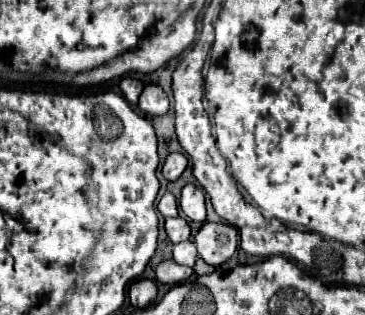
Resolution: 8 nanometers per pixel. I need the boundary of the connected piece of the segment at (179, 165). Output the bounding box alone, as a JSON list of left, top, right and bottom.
[161,154,187,180]

